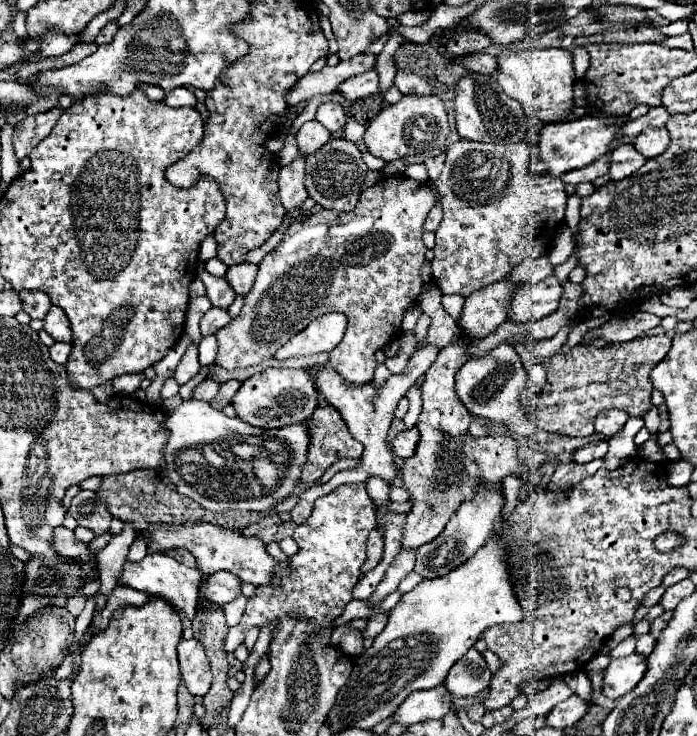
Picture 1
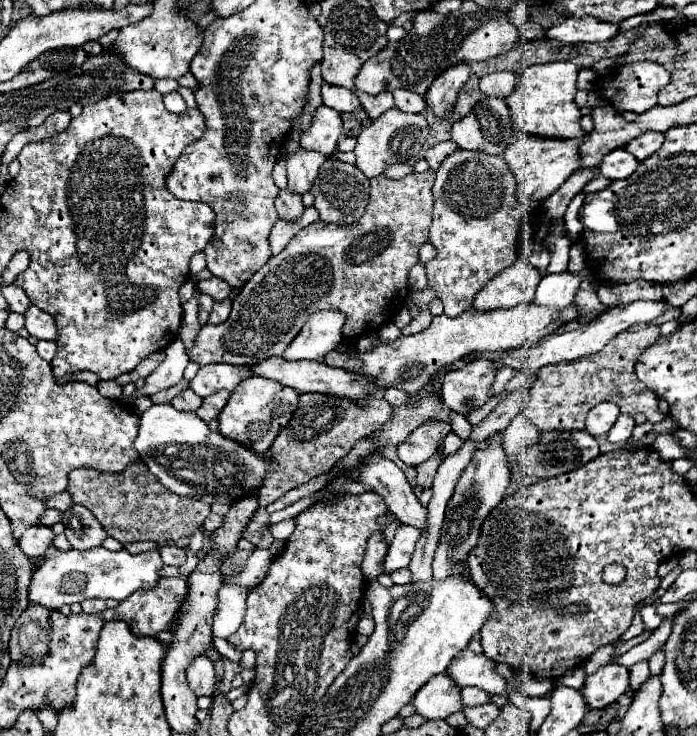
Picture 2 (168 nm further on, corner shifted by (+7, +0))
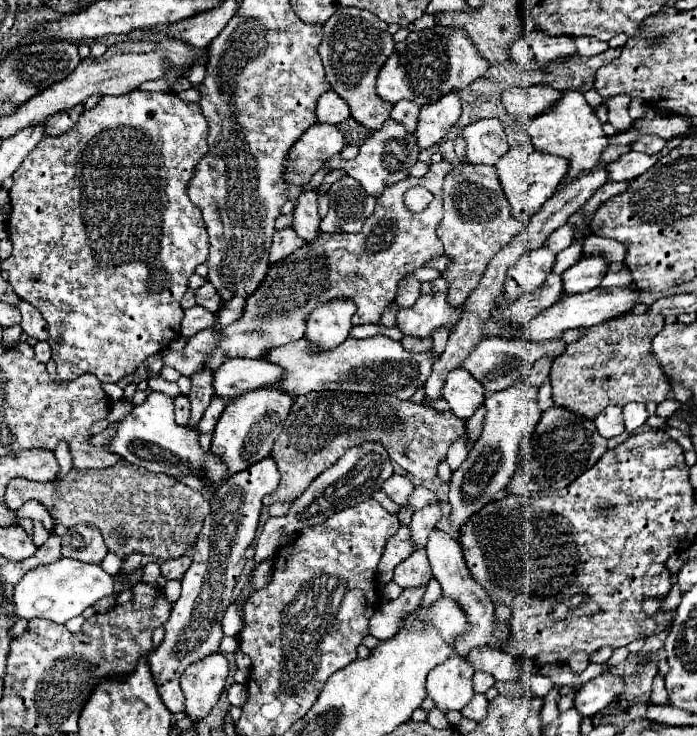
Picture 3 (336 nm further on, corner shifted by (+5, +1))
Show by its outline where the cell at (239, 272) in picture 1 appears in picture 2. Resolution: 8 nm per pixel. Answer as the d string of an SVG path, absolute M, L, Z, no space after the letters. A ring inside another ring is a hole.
M212 276L210 280L202 280L200 282L200 290L204 294L210 294L214 300L226 300L230 294L230 284L218 276Z

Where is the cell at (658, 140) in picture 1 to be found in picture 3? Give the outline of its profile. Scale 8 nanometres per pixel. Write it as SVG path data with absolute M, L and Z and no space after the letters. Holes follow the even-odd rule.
M640 135L632 143L632 151L642 151L648 155L658 155L664 147L666 147L666 139L658 137L658 135Z

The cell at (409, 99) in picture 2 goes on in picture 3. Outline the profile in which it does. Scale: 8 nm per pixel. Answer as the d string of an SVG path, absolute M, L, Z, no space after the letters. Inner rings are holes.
M402 101L402 103L396 103L396 107L392 109L392 119L402 123L408 133L414 133L418 123L418 113L420 113L420 107L416 103Z

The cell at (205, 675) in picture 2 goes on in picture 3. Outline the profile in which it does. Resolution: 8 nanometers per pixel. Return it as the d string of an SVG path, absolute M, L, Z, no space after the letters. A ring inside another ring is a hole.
M212 653L188 665L180 679L180 687L186 695L184 713L188 719L204 719L212 711L224 689L226 677L228 661L222 653Z

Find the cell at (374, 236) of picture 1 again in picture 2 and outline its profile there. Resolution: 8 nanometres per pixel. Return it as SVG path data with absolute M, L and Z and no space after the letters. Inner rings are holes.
M432 170L424 174L410 174L402 180L376 176L370 180L370 200L364 210L364 216L356 224L338 226L316 220L310 226L302 228L278 256L272 256L244 284L244 288L232 302L232 312L224 324L202 326L196 336L194 348L188 352L190 360L202 366L212 362L252 366L270 356L282 356L304 326L304 320L318 310L340 310L346 316L342 328L344 338L358 338L366 332L380 330L408 300L408 272L418 262L420 244L428 240L428 228L434 206L430 190L434 178L436 174Z

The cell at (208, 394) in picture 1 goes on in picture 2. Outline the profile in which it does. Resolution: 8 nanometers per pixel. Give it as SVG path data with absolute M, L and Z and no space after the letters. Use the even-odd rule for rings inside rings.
M190 388L182 390L182 392L172 400L172 406L178 408L178 410L198 410L200 404L202 404L202 398L200 398L196 392L192 392Z

